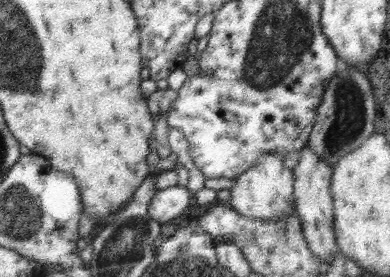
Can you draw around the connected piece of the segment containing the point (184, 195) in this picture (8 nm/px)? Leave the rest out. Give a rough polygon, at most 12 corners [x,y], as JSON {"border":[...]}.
{"border":[[176,184],[152,195],[148,214],[160,224],[175,222],[190,202]]}

